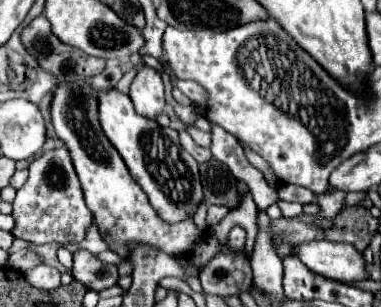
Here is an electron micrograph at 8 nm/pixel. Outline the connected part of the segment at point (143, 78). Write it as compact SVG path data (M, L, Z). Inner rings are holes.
M149 66L139 68L135 80L131 82L129 98L133 100L137 114L149 120L157 120L157 116L161 116L165 110L165 92L161 74Z

